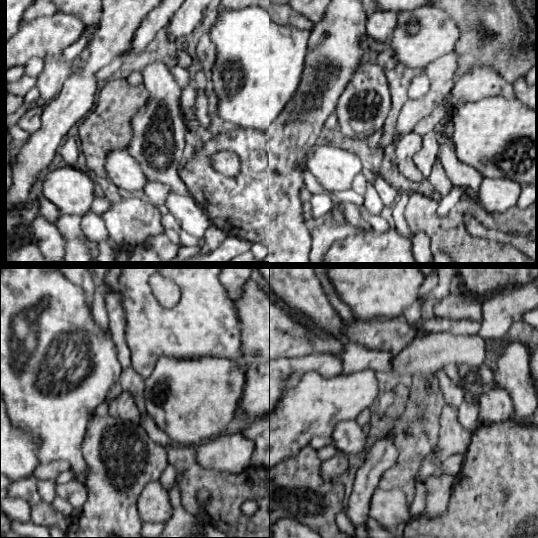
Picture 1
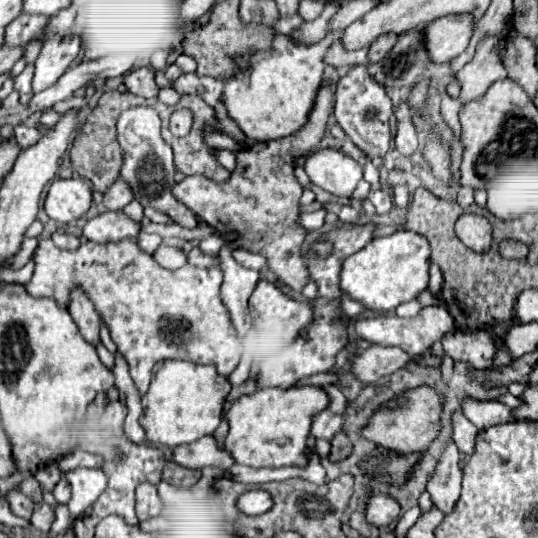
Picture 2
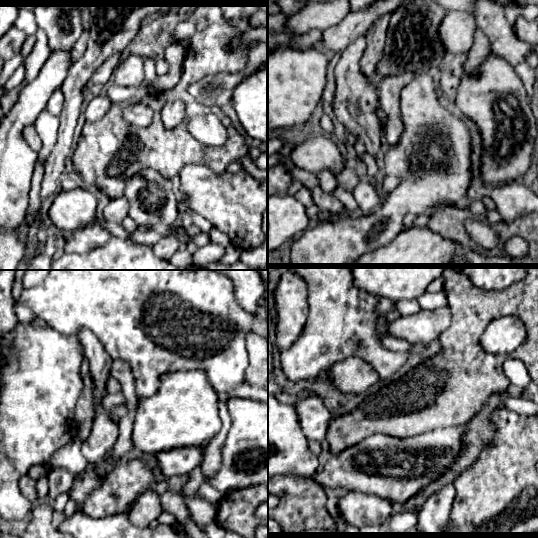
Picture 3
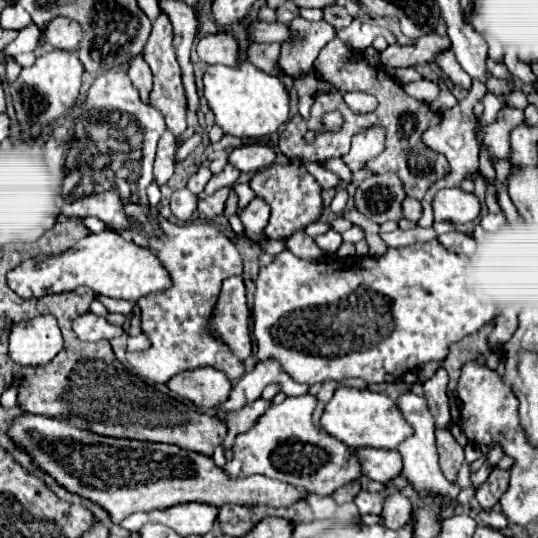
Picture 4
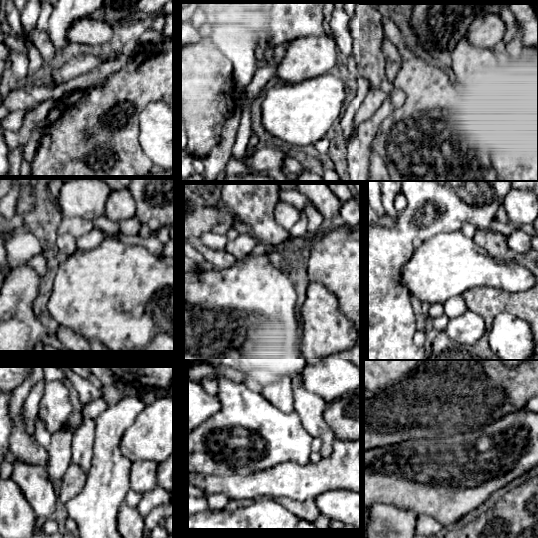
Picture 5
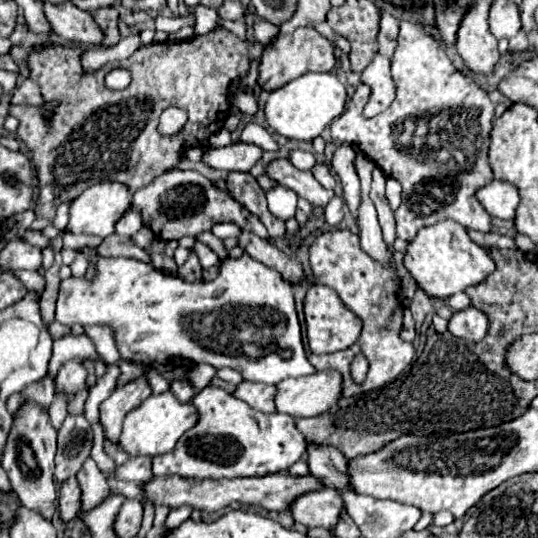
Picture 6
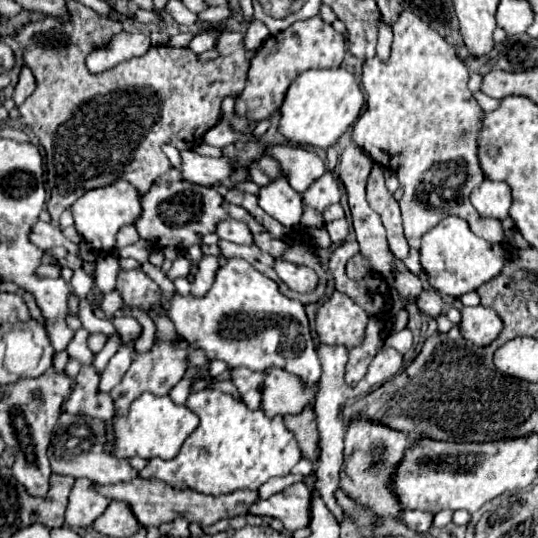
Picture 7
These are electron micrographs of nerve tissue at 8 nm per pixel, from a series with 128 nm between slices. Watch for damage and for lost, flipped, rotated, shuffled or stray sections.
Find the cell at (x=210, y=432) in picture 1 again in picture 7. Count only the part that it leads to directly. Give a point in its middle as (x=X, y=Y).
(x=155, y=429)

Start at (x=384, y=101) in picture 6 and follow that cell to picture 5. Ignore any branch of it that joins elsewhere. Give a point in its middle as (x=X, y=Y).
(x=375, y=98)

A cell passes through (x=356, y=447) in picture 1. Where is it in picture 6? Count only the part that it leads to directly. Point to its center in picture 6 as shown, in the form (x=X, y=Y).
(x=258, y=396)

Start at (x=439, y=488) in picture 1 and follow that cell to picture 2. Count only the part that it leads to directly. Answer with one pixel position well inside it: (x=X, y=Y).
(x=423, y=534)

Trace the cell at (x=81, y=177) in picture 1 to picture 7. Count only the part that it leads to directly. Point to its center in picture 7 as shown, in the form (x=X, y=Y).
(x=100, y=214)

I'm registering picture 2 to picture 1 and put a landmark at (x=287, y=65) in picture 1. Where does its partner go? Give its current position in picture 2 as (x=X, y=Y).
(x=291, y=83)

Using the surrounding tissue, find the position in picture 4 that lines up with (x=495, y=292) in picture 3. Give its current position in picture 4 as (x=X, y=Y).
(x=42, y=299)

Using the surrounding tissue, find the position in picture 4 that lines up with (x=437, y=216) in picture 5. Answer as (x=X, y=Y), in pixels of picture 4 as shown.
(x=109, y=214)

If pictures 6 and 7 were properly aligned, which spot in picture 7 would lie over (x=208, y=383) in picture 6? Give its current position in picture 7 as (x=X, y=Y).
(x=214, y=383)

